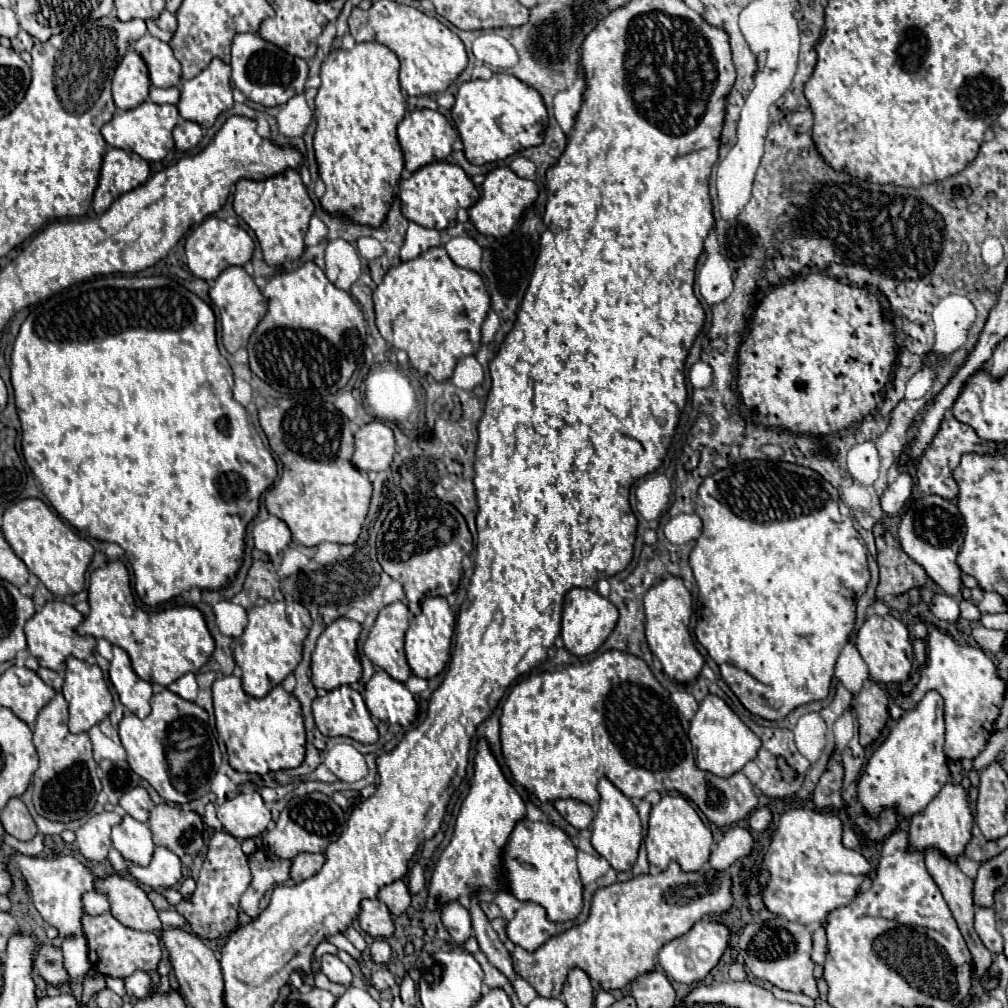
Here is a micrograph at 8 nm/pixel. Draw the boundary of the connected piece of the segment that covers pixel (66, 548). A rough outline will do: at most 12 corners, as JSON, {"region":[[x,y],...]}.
{"region":[[41,499],[7,507],[1,531],[51,593],[83,589],[93,545]]}

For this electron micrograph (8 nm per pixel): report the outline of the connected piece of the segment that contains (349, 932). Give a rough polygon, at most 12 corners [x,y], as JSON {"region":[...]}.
{"region":[[349,927],[343,935],[359,949],[365,951],[367,943],[363,935]]}

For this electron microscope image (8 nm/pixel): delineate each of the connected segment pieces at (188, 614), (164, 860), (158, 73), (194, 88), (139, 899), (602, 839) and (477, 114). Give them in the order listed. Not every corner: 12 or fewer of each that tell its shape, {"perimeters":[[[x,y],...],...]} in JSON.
{"perimeters":[[[121,561],[89,577],[77,633],[125,649],[167,687],[199,671],[213,637],[195,607],[145,613]],[[165,847],[147,867],[125,861],[115,849],[107,859],[117,873],[167,889],[181,881],[181,861]],[[153,35],[133,41],[155,87],[181,81],[181,63]],[[219,59],[183,81],[183,119],[211,127],[233,107],[231,67]],[[117,873],[97,879],[111,915],[137,931],[161,929],[147,893]],[[601,779],[593,849],[613,869],[633,867],[643,827],[633,803]],[[509,73],[461,83],[451,117],[473,165],[541,145],[541,93]]]}

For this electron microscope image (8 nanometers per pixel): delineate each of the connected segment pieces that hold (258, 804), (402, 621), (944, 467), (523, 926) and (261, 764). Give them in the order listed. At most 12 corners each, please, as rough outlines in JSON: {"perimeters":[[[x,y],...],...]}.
{"perimeters":[[[241,793],[217,807],[237,839],[261,835],[271,811],[259,793]],[[403,601],[379,611],[363,645],[369,661],[405,683],[403,651],[409,609]],[[955,417],[919,461],[917,485],[955,499],[953,469],[961,455],[993,455],[997,443],[979,439]],[[525,903],[507,923],[509,941],[535,951],[557,933],[545,909]],[[219,675],[213,707],[235,771],[303,763],[301,705],[281,685],[263,699]]]}

